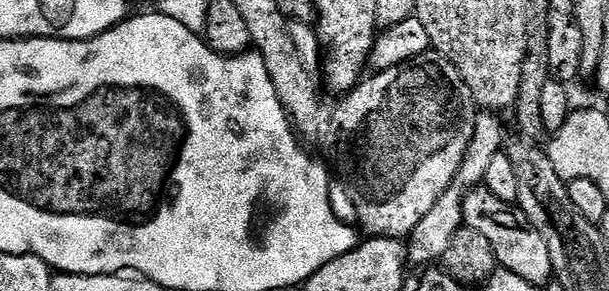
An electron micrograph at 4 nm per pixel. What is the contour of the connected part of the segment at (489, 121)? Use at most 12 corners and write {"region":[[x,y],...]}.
{"region":[[478,111],[451,186],[407,237],[410,265],[436,265],[465,224],[465,193],[507,144],[500,115]]}

